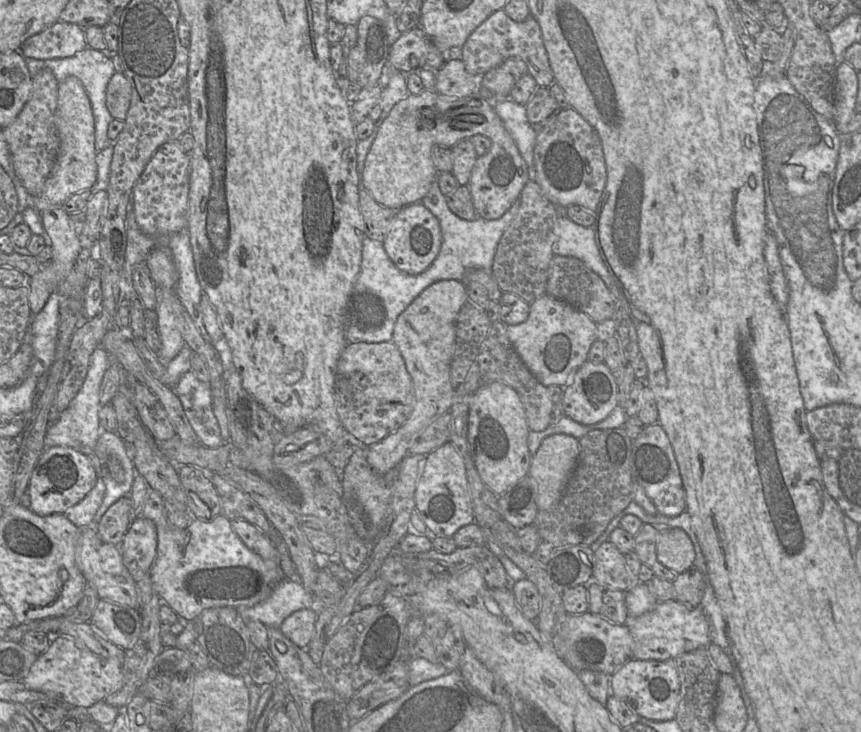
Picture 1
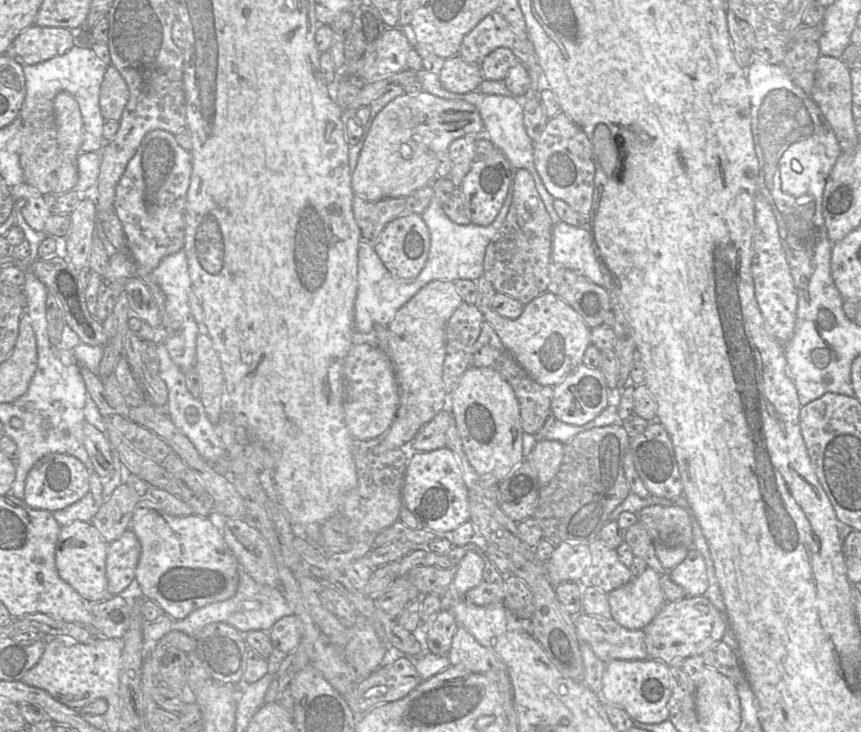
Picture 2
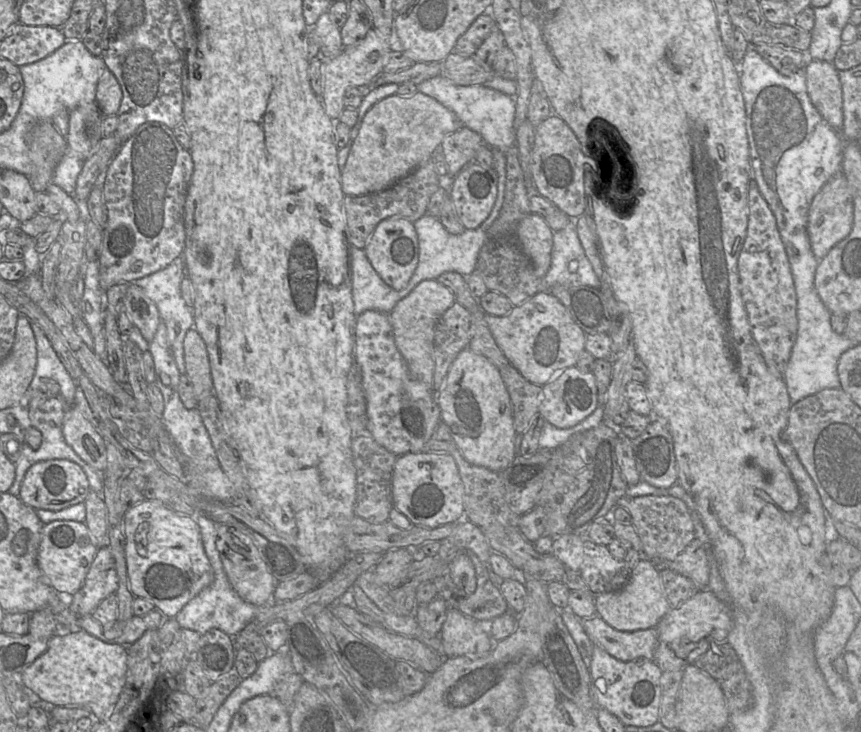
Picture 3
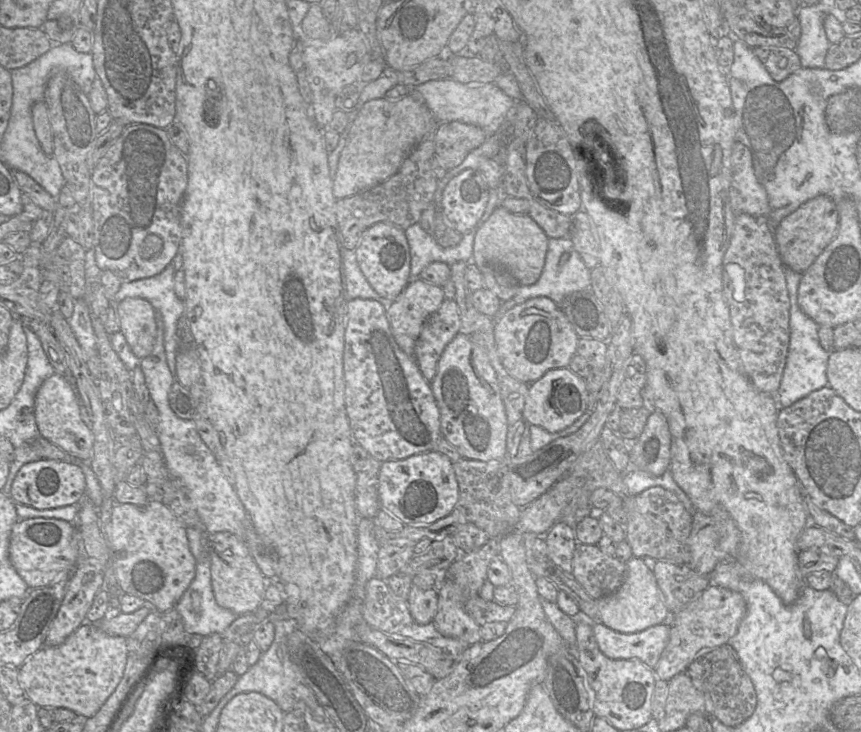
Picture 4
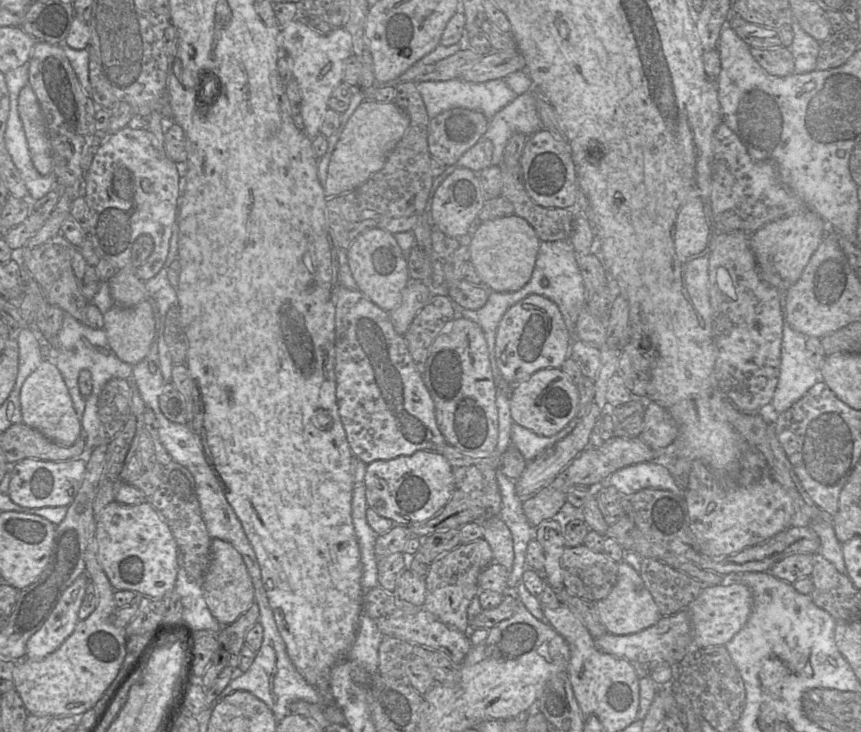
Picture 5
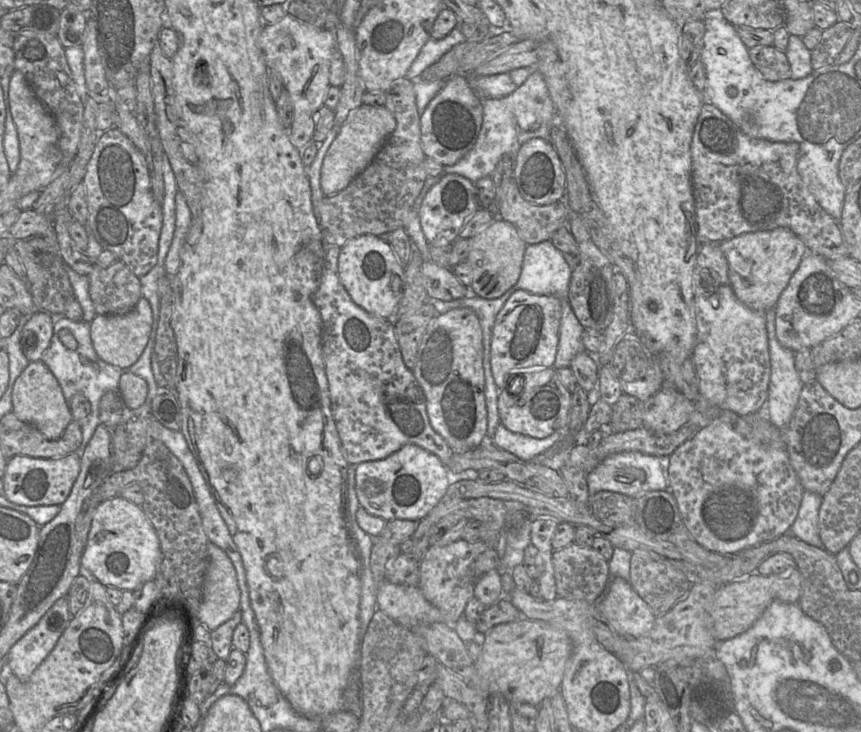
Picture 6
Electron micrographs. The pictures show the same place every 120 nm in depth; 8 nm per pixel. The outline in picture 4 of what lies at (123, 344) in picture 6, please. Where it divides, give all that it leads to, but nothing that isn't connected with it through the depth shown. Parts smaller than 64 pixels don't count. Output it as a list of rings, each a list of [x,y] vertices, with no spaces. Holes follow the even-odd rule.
[[[126,298],[112,306],[116,308],[120,332],[132,353],[139,359],[147,357],[156,340],[156,310],[149,301],[142,298]]]

